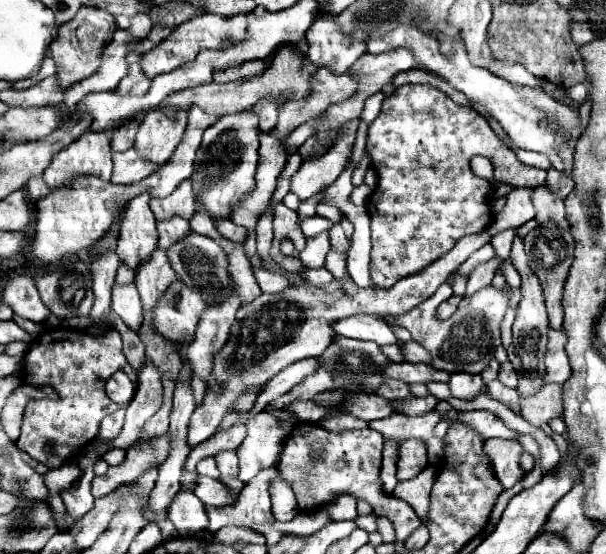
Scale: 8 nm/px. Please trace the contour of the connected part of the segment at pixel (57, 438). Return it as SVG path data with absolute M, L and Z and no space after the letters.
M66 327L42 333L24 357L24 383L32 387L50 385L58 397L28 401L22 433L16 441L18 449L28 453L36 463L48 467L60 467L74 453L82 451L82 447L96 437L100 421L122 407L108 399L105 392L107 380L116 371L136 375L122 353L122 337L116 329L110 329L100 337L90 337L84 331Z

